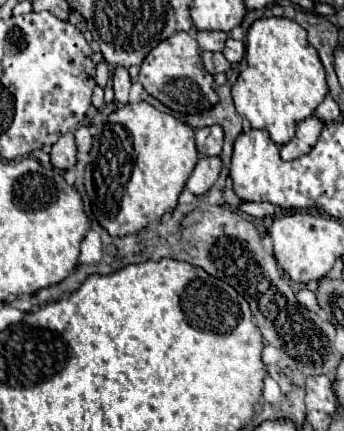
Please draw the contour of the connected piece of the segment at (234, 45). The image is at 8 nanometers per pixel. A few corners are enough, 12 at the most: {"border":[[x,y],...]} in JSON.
{"border":[[229,38],[223,50],[231,64],[241,62],[245,54],[243,42]]}

